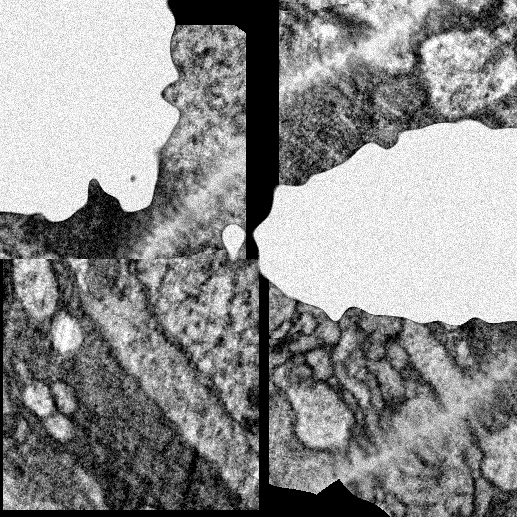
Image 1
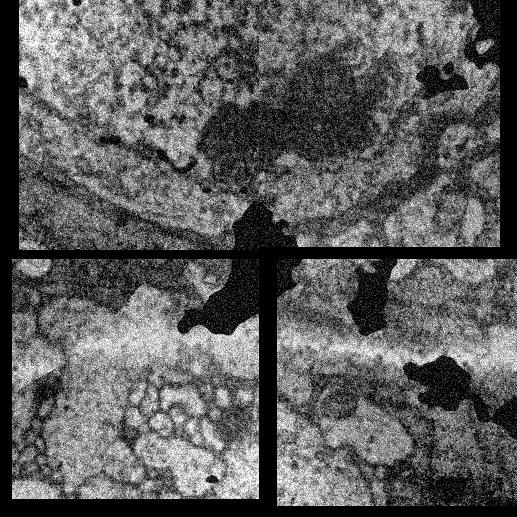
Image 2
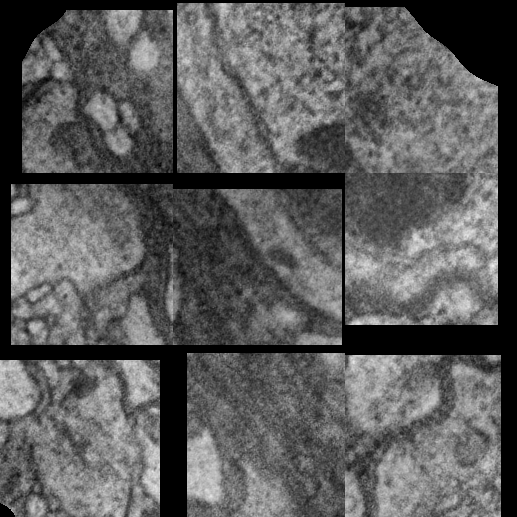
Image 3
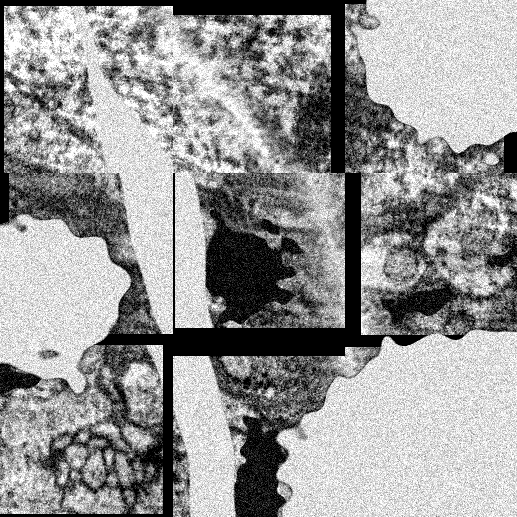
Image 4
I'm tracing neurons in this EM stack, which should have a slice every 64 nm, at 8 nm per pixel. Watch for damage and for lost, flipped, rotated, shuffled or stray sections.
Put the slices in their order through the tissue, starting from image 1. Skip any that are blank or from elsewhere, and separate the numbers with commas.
1, 3, 2, 4

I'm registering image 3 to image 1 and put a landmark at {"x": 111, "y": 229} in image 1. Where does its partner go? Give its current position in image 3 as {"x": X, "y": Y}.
{"x": 396, "y": 200}

